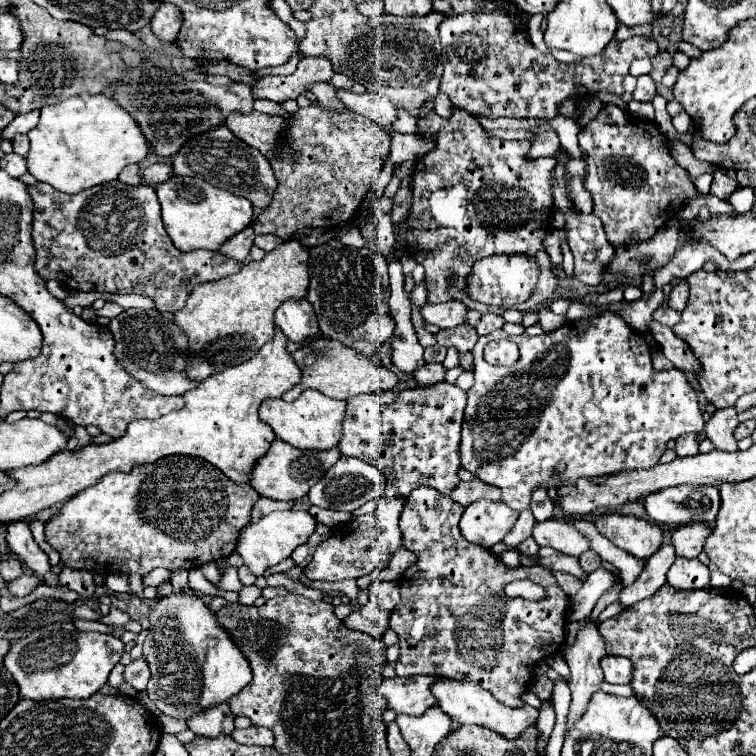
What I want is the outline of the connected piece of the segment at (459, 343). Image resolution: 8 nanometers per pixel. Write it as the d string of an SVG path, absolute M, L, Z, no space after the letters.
M462 324L460 328L454 328L454 330L438 330L436 334L436 342L444 348L456 348L458 354L466 354L474 348L476 340L478 340L478 334L472 326L468 324Z

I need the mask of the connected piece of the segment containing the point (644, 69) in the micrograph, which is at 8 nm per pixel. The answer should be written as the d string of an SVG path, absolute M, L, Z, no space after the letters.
M649 58L634 60L630 66L629 73L635 77L644 74L650 74L652 64Z

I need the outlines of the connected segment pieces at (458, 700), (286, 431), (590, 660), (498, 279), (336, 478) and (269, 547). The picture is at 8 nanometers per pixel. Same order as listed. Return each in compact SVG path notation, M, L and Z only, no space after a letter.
M442 678L432 686L432 692L438 700L438 706L452 716L454 722L458 724L478 724L482 728L488 728L500 736L504 736L506 740L516 740L522 736L522 732L530 726L536 726L538 720L538 710L532 706L520 706L520 708L508 708L504 704L500 704L490 692L486 692L484 688L476 686L476 684L468 684L468 682L456 682L456 680L448 680Z
M306 390L294 402L284 402L280 398L266 400L260 406L260 420L274 430L276 438L288 442L294 448L300 448L300 450L330 450L340 442L344 412L346 412L344 400L334 400L334 398L322 396L316 390Z
M590 620L584 624L574 640L572 646L566 650L566 662L572 672L570 690L572 690L572 704L568 716L568 728L580 720L584 708L588 706L590 696L600 690L604 680L600 672L600 658L606 654L604 636L598 632L598 620Z
M498 254L498 256L488 256L478 260L470 274L466 276L466 294L474 300L474 302L482 302L488 306L504 306L504 308L512 308L520 302L526 302L530 298L530 294L534 292L536 284L538 284L538 262L534 256L526 256L526 254Z
M340 456L340 460L324 474L324 478L318 480L316 486L310 488L308 498L310 498L310 502L314 506L320 506L320 508L354 512L356 508L360 508L368 500L380 498L380 494L384 492L384 488L386 488L384 474L378 468L372 468L370 464L364 464L364 460L360 460L360 458Z
M286 510L286 512L272 512L264 516L256 524L248 524L244 532L240 532L240 540L236 546L236 552L244 558L244 564L252 570L254 576L262 576L264 570L276 566L278 562L290 558L290 554L308 542L316 528L316 520L308 512L300 510Z

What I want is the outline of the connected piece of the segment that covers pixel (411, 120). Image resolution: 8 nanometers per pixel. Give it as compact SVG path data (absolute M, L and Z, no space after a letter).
M398 108L398 120L394 122L394 130L402 132L402 134L416 134L418 132L418 118L410 116L404 108Z

